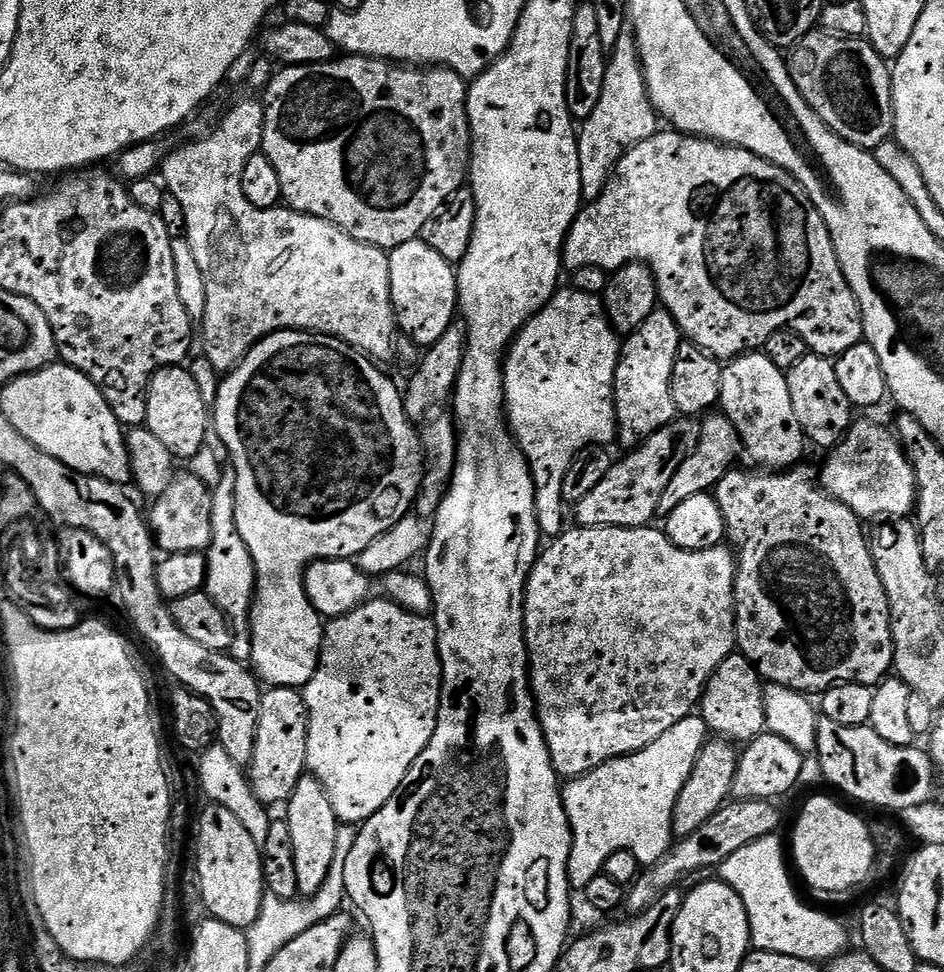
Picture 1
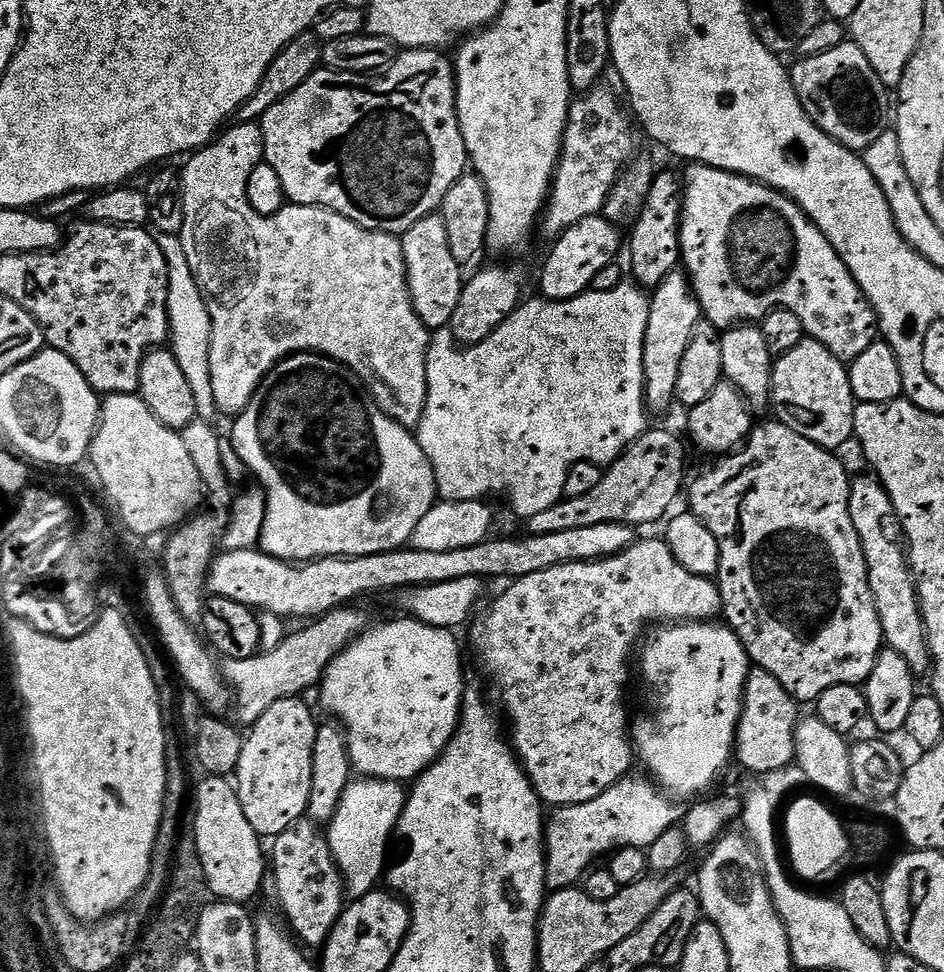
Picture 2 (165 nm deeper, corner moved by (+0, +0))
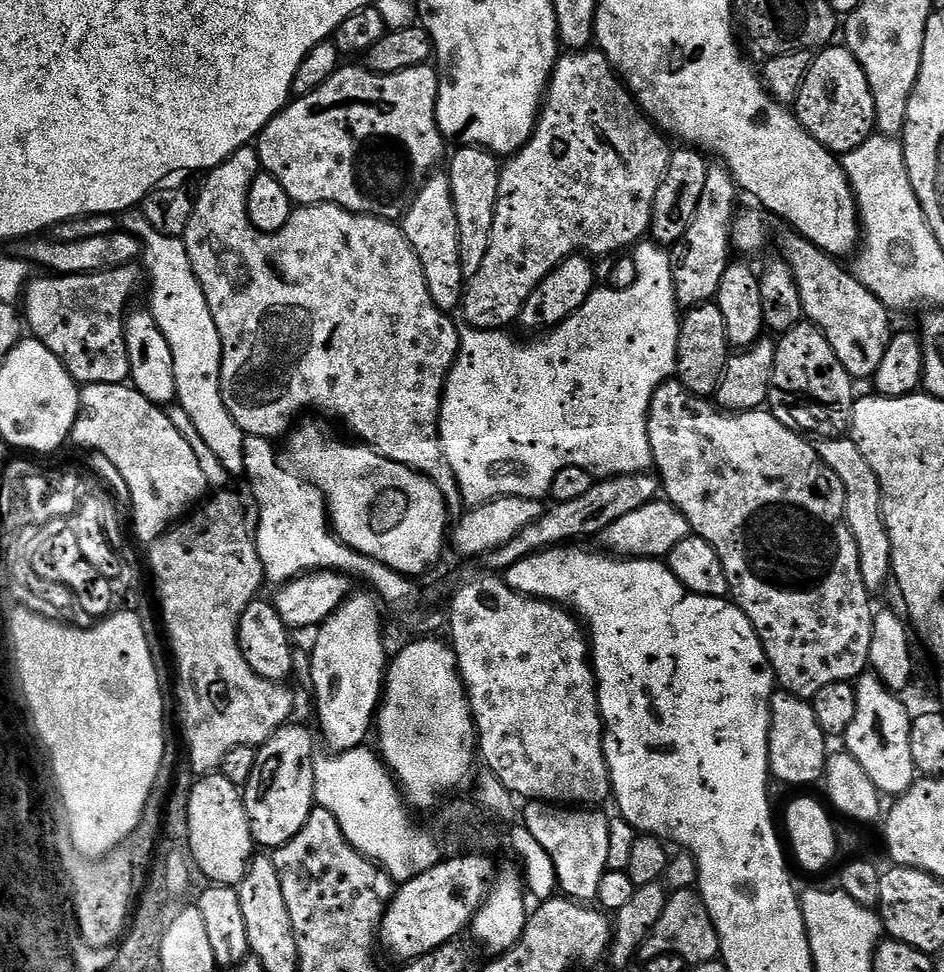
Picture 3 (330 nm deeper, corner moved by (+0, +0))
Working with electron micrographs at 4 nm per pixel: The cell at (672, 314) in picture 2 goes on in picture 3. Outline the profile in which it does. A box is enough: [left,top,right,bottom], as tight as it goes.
[672,162,738,309]

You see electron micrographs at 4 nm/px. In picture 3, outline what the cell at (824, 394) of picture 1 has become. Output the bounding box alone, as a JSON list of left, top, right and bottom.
[767,324,852,438]

